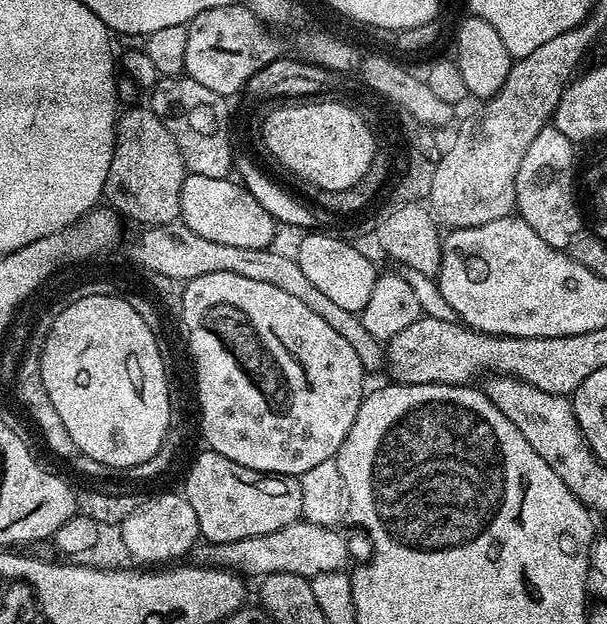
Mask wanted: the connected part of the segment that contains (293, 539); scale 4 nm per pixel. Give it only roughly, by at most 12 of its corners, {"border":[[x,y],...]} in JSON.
{"border":[[290,523],[241,541],[200,542],[194,562],[244,576],[342,571],[334,526]]}

